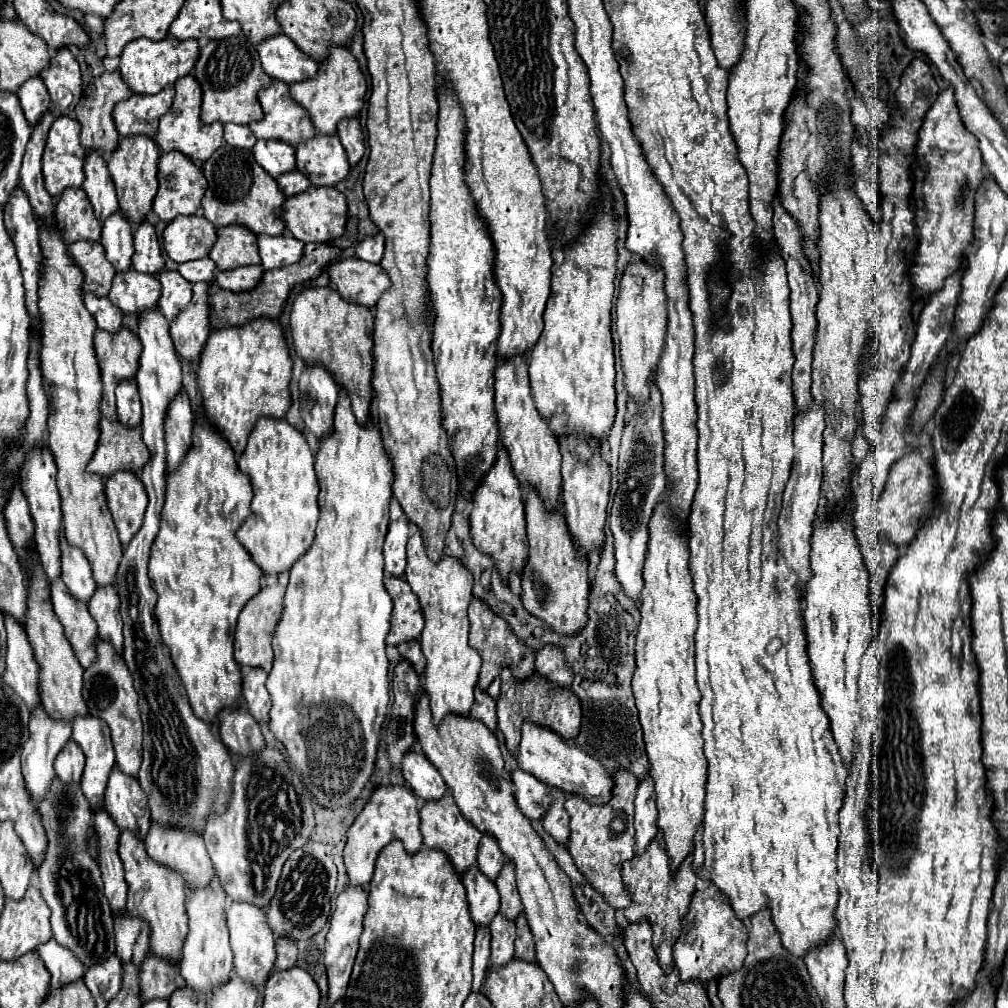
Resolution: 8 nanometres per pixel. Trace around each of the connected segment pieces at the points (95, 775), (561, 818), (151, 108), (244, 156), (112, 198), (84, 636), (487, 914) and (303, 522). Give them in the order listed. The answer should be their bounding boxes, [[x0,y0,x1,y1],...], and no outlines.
[[72,717,116,809],[542,789,570,845],[114,87,174,137],[202,145,310,235],[84,151,118,221],[50,577,98,669],[462,867,500,927],[236,417,318,575]]

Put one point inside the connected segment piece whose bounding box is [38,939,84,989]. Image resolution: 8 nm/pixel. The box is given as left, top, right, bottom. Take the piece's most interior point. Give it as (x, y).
(62, 964)

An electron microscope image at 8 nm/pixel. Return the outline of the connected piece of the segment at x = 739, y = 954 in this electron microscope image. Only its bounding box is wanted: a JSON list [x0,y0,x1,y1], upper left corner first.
[674,883,748,985]

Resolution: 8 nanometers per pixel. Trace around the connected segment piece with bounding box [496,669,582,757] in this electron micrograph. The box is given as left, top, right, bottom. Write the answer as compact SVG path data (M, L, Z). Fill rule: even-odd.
M502 669L500 673L502 687L500 695L496 699L496 713L498 713L498 729L504 733L506 749L510 755L516 757L518 743L520 743L520 727L524 721L530 721L534 725L546 727L554 733L558 733L564 741L570 741L578 735L580 721L582 721L582 709L576 697L572 697L570 689L552 689L552 685L544 685L540 677L530 677L528 681L514 681L512 673L508 669Z

